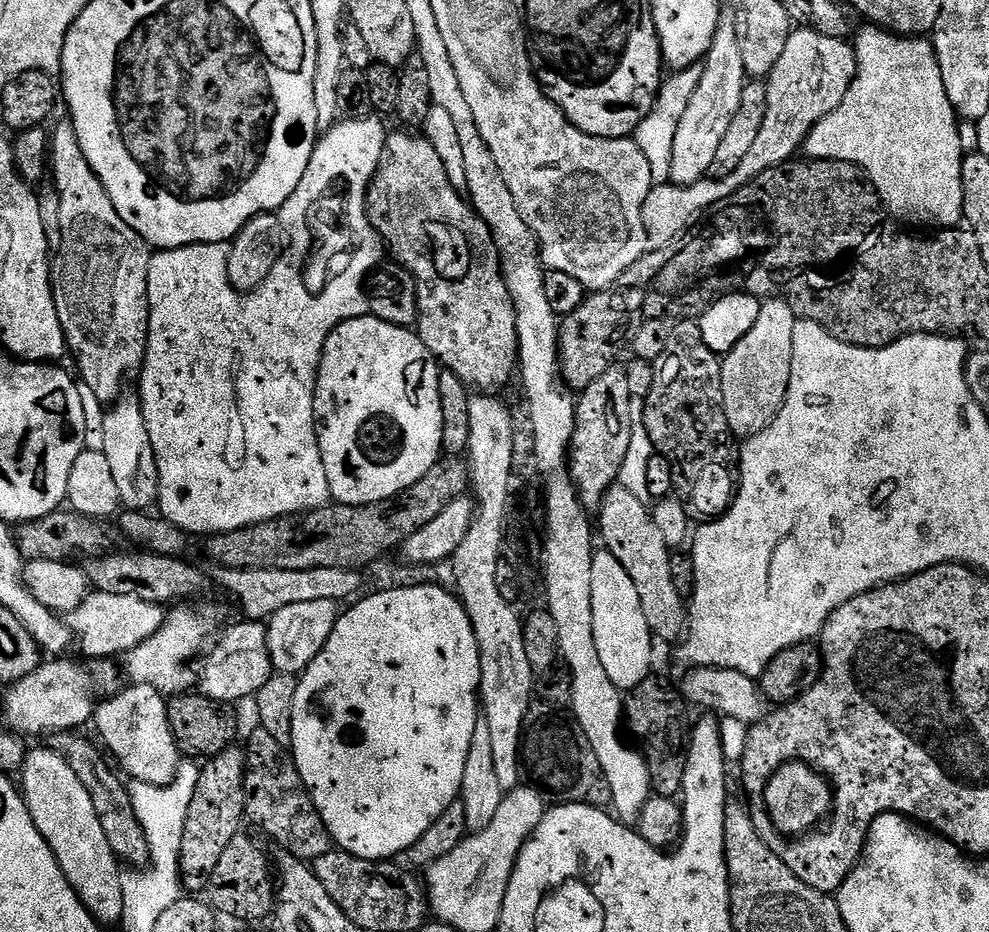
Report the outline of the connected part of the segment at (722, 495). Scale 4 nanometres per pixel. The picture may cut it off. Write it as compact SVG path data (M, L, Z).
M684 318L679 322L673 323L672 333L670 334L670 346L666 350L666 354L659 361L656 368L656 377L654 378L654 386L650 386L650 394L642 402L642 411L646 418L646 434L650 434L650 442L653 449L659 455L664 456L670 462L672 473L674 474L674 482L672 483L675 495L684 502L685 505L693 513L704 516L700 518L715 518L723 516L728 511L737 491L738 481L740 478L740 448L738 447L737 437L732 435L728 419L726 418L726 410L722 402L722 360L714 350L710 350L710 346L706 346L706 342L702 338L702 330L699 323L692 318Z

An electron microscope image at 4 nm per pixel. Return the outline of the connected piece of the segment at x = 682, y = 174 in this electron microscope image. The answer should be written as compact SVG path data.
M721 11L720 25L699 74L700 81L690 98L690 106L686 106L686 114L682 114L674 134L674 154L670 160L670 180L673 184L693 184L711 173L714 154L718 154L718 146L734 114L738 114L746 73L742 66L742 49L738 46L735 12Z

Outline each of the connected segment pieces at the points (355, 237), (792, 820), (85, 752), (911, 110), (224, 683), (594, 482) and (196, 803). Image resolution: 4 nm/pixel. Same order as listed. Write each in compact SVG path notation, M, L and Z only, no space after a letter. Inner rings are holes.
M344 118L317 139L314 154L306 166L306 174L302 174L302 182L298 182L294 194L290 194L287 202L278 209L280 221L284 223L286 248L294 248L294 258L285 251L278 258L274 270L270 270L266 282L262 282L260 287L254 291L241 294L233 288L228 280L230 248L227 243L187 244L181 248L166 248L153 255L148 275L148 349L144 351L142 371L139 373L141 376L138 395L142 414L146 418L146 430L150 430L150 446L154 446L154 458L158 462L159 515L189 534L229 532L246 526L254 526L258 522L273 520L279 516L294 516L297 512L310 512L313 508L322 508L329 503L330 493L326 466L322 466L322 454L316 437L316 415L314 414L316 375L320 369L320 359L324 353L324 347L332 331L342 322L369 315L368 304L342 304L342 298L344 298L344 302L346 302L346 296L348 296L348 302L350 302L350 298L356 298L358 282L366 282L373 269L386 256L386 245L368 216L368 187L372 185L374 174L382 162L384 144L388 141L388 132L386 127L384 128L383 122L385 121L380 118ZM308 206L310 206L310 218L316 218L316 236L310 236L310 238L308 238L308 232L298 228L298 226L304 226L304 212L308 210ZM300 248L304 248L302 252L306 252L306 256L302 256L304 262L306 260L312 262L312 258L316 258L314 262L330 262L330 270L328 270L330 288L326 290L326 296L322 296L322 300L318 298L312 304L310 304L312 298L308 298L306 288L300 286L300 260L296 256L296 252L300 252Z
M783 764L770 778L762 803L768 807L771 827L777 828L785 838L795 838L819 829L831 817L832 785L827 776L809 764Z
M76 730L54 732L47 737L46 744L58 754L62 754L70 770L74 770L78 778L82 778L82 786L86 786L86 791L90 793L90 799L94 802L94 810L98 810L98 822L102 822L102 830L106 830L106 842L110 842L110 850L114 850L114 854L125 865L147 865L150 857L146 830L142 830L142 822L138 822L138 814L134 814L131 791L126 784L124 788L123 782L112 773L113 765L111 763L108 765L104 761L105 753L99 747L96 749L86 737L80 735L84 734Z
M864 26L855 33L854 47L856 49L856 77L851 86L846 90L846 98L826 118L822 118L810 130L810 134L804 140L803 155L809 160L841 160L856 164L861 172L867 176L868 181L876 187L880 201L887 208L888 213L897 221L905 225L921 224L924 230L943 230L955 228L964 220L964 195L962 194L962 162L966 153L962 150L960 141L960 125L955 110L950 106L950 98L946 98L946 86L942 86L942 70L938 66L936 51L927 39L915 36L898 36L894 32L879 26Z
M245 619L243 623L236 624L233 628L225 627L215 643L207 649L200 672L198 668L199 695L227 704L236 704L240 700L251 701L256 692L262 690L262 686L266 686L268 679L274 675L267 627L250 619Z
M614 366L606 370L602 378L590 382L588 389L579 393L576 401L576 429L570 449L570 475L580 493L580 501L589 510L599 509L605 494L619 481L622 462L626 462L626 453L630 450L633 411L634 398L630 394L630 378L623 367Z
M233 746L211 757L200 769L198 786L194 786L194 798L190 798L190 810L186 814L186 826L180 847L180 875L185 889L196 888L199 884L200 887L207 885L226 846L230 846L234 837L241 835L240 823L245 823L246 820L245 766L245 749Z

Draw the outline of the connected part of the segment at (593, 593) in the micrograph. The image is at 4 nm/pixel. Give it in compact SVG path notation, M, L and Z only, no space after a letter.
M607 550L593 551L590 598L594 606L594 646L598 646L598 658L606 669L606 675L621 690L638 686L638 682L653 671L652 625L646 622L646 614L642 614L642 602L630 574L626 574L622 562L618 562L618 558Z

